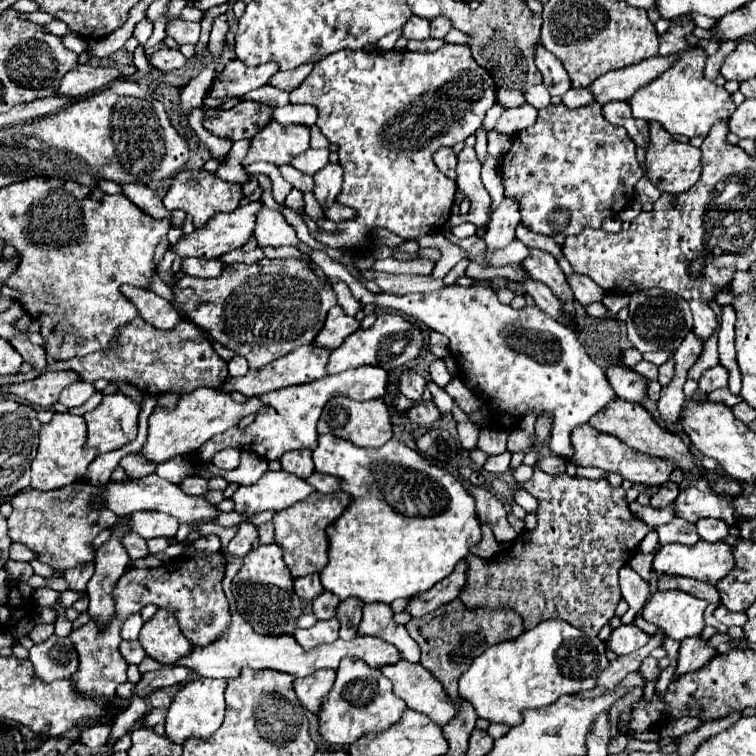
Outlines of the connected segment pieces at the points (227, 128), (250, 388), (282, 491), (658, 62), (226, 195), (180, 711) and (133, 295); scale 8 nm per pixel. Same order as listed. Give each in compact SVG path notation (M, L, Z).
M242 101L230 109L206 109L202 125L216 137L230 141L252 139L270 121L272 107L256 101Z
M308 345L308 347L296 347L296 351L290 351L288 355L264 365L262 369L250 369L244 377L228 377L226 383L220 385L220 391L224 393L232 393L238 391L246 397L252 395L260 395L260 393L268 393L268 391L276 391L282 387L290 387L290 385L302 385L302 383L310 383L316 379L326 377L324 373L324 365L328 363L328 355L324 351L316 351L316 347Z
M266 471L256 483L240 485L232 495L234 511L244 513L248 519L262 511L282 511L312 491L304 479L286 471Z
M676 55L652 57L644 63L610 71L598 77L596 83L592 83L588 89L594 95L594 101L598 105L606 105L610 101L620 101L620 99L628 101L636 93L636 89L656 79L656 75L664 73L670 67L670 63L674 63L674 59Z
M182 169L172 179L172 185L170 185L170 189L168 189L168 193L166 193L166 197L162 201L164 201L166 209L180 209L180 211L192 215L194 217L194 227L204 227L204 223L212 215L234 211L242 197L244 195L242 195L242 185L240 183L224 181L224 179L216 177L214 173L208 173L204 169L198 169L198 171Z
M200 677L200 679L184 683L180 691L172 697L172 705L166 713L166 737L180 745L188 737L208 739L224 721L224 709L226 709L224 691L226 691L226 679Z
M122 285L120 291L124 293L124 297L128 297L134 303L136 311L140 313L140 317L144 321L148 321L150 325L158 327L158 329L168 331L180 321L180 315L176 313L176 309L166 299L158 297L156 293L152 293L150 289Z

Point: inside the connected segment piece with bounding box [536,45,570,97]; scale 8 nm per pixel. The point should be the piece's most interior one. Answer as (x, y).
(556, 79)

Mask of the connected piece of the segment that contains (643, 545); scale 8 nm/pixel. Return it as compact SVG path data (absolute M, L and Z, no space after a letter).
M651 531L646 535L646 537L641 541L638 552L640 553L649 553L653 551L656 546L659 544L658 534L656 531Z

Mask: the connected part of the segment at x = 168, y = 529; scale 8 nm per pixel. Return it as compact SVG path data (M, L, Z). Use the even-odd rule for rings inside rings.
M138 511L132 515L130 527L144 539L152 537L164 537L172 539L178 531L178 519L172 519L172 515L164 515L158 511Z

